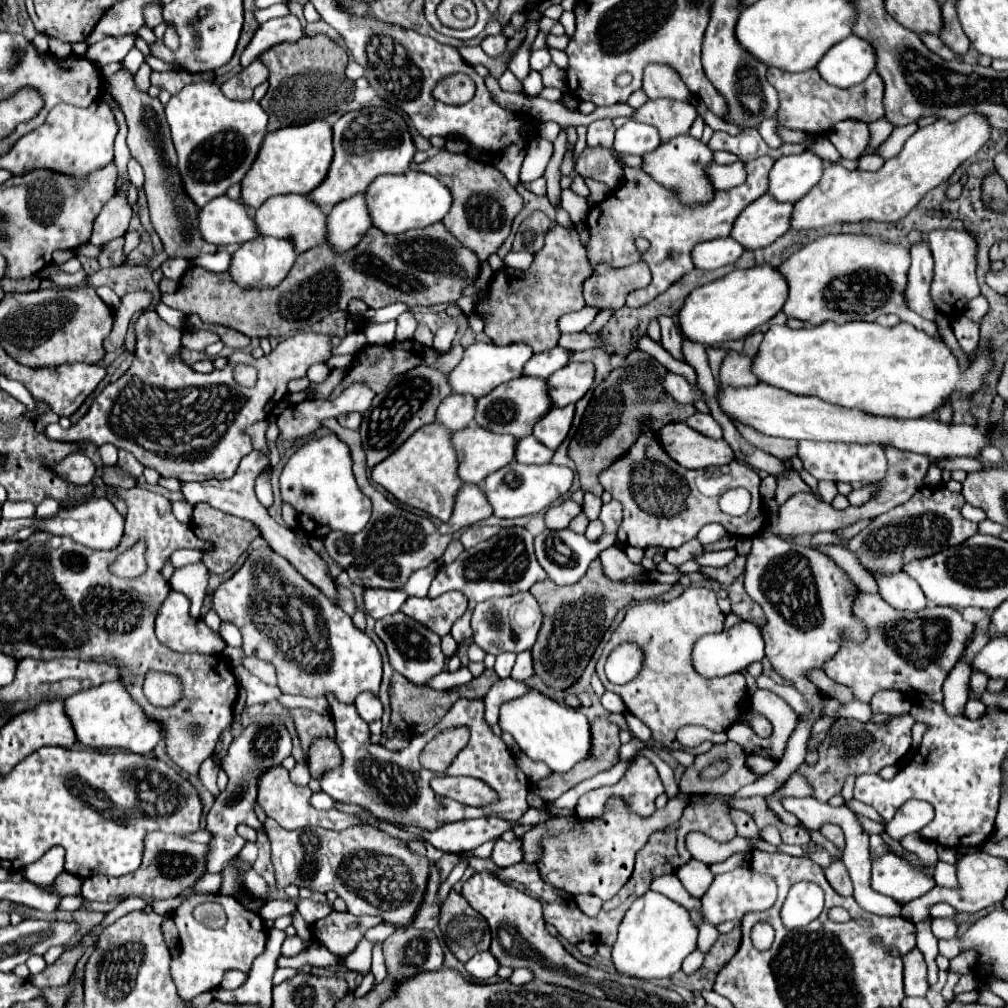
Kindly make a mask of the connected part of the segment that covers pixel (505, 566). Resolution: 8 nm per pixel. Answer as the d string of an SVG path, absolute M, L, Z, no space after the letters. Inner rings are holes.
M522 526L502 528L496 536L464 550L452 564L448 564L448 566L444 564L438 568L438 574L432 580L428 596L440 596L448 590L460 590L468 598L468 608L466 608L464 616L454 622L452 632L450 632L456 642L464 642L466 638L472 636L470 616L478 602L484 602L484 600L496 598L496 596L512 596L516 592L530 590L530 586L534 582L548 578L544 574L544 570L540 570L540 564L536 562L536 556L534 556L532 540L528 540L528 538L534 538L534 536ZM516 538L522 538L522 540L516 540Z

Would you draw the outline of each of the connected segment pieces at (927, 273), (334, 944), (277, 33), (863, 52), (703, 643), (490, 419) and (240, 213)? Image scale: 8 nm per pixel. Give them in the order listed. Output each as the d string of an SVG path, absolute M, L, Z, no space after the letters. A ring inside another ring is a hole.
M928 242L916 244L910 248L912 266L908 272L908 286L906 286L906 304L910 310L920 314L926 320L936 318L936 306L930 298L930 280L932 280L932 254L928 250Z
M332 912L330 916L314 922L310 926L310 932L312 932L312 938L326 946L332 954L336 956L348 956L350 952L356 950L358 942L364 938L364 932L370 928L370 926L376 926L378 922L382 922L382 918L376 918L376 916L352 916L352 914L338 914L338 912ZM350 924L358 924L356 928L352 928Z
M294 14L278 18L278 20L268 20L268 22L260 24L250 46L244 50L242 66L248 66L254 58L258 58L258 54L276 46L278 42L284 42L284 40L292 42L298 38L302 38L302 24Z
M852 36L838 42L820 60L820 76L838 88L848 88L860 84L876 68L876 52L870 42Z
M740 620L736 626L732 626L726 632L704 634L692 646L692 666L704 678L718 678L718 676L726 676L732 672L740 672L746 666L750 666L752 662L758 662L762 658L764 658L762 630L752 620Z
M520 376L512 382L504 382L496 386L494 392L486 394L484 398L478 398L476 406L476 424L484 426L486 430L498 432L498 434L514 434L516 438L524 438L532 434L534 424L548 414L552 408L552 400L548 394L548 382L544 378L532 378L532 376Z
M218 196L200 210L200 232L206 242L220 244L244 244L258 234L254 224L254 210L242 200Z

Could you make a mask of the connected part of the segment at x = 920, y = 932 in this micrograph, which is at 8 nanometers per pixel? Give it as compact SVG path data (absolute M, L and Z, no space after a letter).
M924 918L916 924L916 938L918 938L918 950L924 954L928 964L928 984L936 984L938 980L938 966L936 966L936 954L938 954L938 940L930 930L930 918Z

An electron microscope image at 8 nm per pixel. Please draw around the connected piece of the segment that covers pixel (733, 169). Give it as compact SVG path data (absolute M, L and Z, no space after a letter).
M712 162L706 166L706 174L708 174L708 180L712 182L712 186L716 190L728 190L732 186L742 184L746 178L742 162L730 164L730 166L718 166L716 162Z

